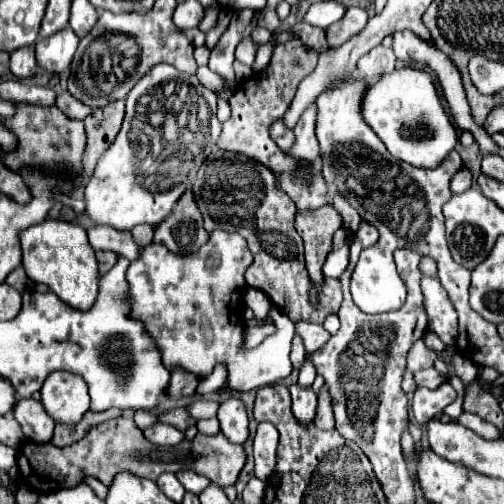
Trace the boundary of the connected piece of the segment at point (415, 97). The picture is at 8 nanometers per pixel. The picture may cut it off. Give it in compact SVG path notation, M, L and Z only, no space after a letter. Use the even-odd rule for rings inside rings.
M400 67L392 73L384 73L376 81L370 81L360 103L360 113L364 121L370 125L370 129L384 141L386 149L400 161L406 161L414 167L422 169L434 169L438 167L444 157L456 147L458 133L452 125L450 117L446 115L440 95L436 91L434 79L424 69L414 67ZM414 125L428 127L434 137L428 137L426 141L408 141L400 135L402 129L410 129Z

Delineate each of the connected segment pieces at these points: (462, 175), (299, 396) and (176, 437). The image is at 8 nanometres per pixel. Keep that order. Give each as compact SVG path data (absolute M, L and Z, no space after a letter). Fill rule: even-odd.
M460 169L460 173L452 179L452 193L462 193L462 191L466 191L466 189L470 187L468 177L470 177L470 171ZM458 185L460 185L460 187L458 187Z
M298 385L290 387L290 395L292 395L292 413L296 417L296 421L300 425L310 425L316 419L316 393L312 389L302 389Z
M154 423L142 429L144 437L154 445L178 445L184 439L184 433L166 423Z

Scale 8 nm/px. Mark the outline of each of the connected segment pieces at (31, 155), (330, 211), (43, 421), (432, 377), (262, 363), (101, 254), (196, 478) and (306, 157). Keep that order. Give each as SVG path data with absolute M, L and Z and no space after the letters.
M18 105L18 113L6 121L4 125L8 125L20 145L14 153L6 155L6 167L12 171L20 171L22 167L42 167L42 169L52 169L52 171L60 171L62 169L70 169L72 171L80 171L82 169L82 157L84 157L84 149L86 149L86 131L84 131L84 123L82 121L74 121L68 119L62 111L56 109L38 109L36 105Z
M334 205L296 213L296 231L304 239L306 269L314 283L322 283L322 265L330 251L330 237L342 227L342 215Z
M20 399L14 405L12 415L22 425L26 439L30 439L34 443L48 443L50 441L52 431L54 431L54 419L44 411L40 401Z
M434 367L414 373L414 379L416 379L418 385L424 385L424 387L428 387L428 389L436 389L436 387L440 387L442 383L448 381L448 379L446 379L442 373L438 373Z
M212 231L210 239L196 251L196 253L172 253L164 245L150 243L140 249L140 257L130 263L130 269L126 273L128 281L128 297L132 303L130 317L140 319L144 323L146 333L154 339L156 349L162 353L164 367L172 373L174 369L182 367L184 371L194 373L196 377L208 377L216 365L226 365L228 381L232 391L250 391L260 385L276 383L278 379L284 379L292 373L290 365L291 342L295 334L294 323L273 303L270 306L268 316L276 325L277 331L268 337L264 343L260 343L254 349L244 347L244 319L240 313L244 313L244 291L246 291L246 279L244 273L252 265L252 253L242 237L238 233L228 231Z
M96 251L96 259L98 259L98 273L102 277L112 269L112 265L116 261L116 253L114 251Z
M182 471L182 473L176 473L176 477L178 477L178 481L182 483L182 487L186 489L186 491L190 491L190 493L202 493L208 485L210 485L210 481L206 481L206 477L202 477L202 475L196 475L196 473L190 473L190 471Z
M314 105L312 109L306 109L302 119L298 121L298 125L294 127L294 135L296 143L286 151L286 155L294 157L296 161L314 163L318 155L318 141L314 137Z

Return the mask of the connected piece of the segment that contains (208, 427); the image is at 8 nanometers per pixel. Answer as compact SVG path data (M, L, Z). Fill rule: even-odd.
M200 419L200 421L196 423L196 427L198 427L198 431L204 433L204 435L216 435L218 429L220 429L216 419Z

